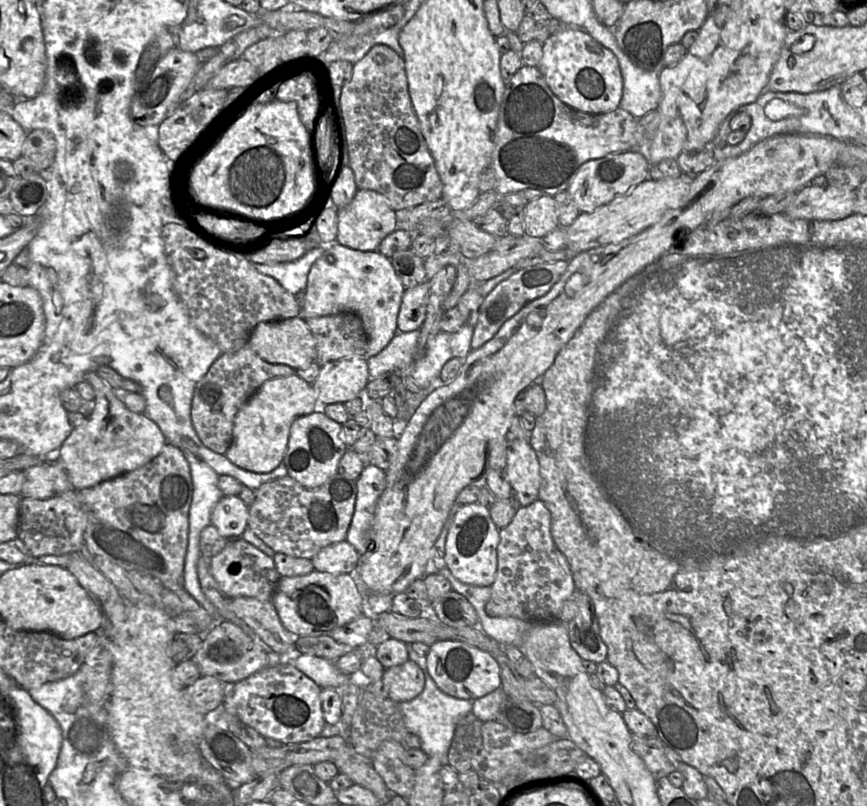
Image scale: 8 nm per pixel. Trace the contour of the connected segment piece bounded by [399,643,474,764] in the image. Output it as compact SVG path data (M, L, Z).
M406 643L409 659L414 661L424 673L425 686L423 691L414 699L399 703L402 710L404 723L408 732L416 734L421 739L420 749L428 757L439 757L443 764L446 763L448 751L454 736L455 728L461 717L472 711L474 700L459 699L442 692L427 669L427 660L414 651L412 643Z

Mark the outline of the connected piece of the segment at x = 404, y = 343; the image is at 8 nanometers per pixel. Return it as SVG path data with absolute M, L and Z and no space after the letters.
M398 328L390 343L377 355L367 359L370 379L383 373L409 372L417 361L419 331L401 333Z

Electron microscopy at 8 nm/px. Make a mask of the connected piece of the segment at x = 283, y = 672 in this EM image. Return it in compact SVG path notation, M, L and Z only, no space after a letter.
M279 657L276 661L248 678L229 685L223 707L262 737L282 744L307 742L320 736L326 724L322 711L322 688L289 661Z

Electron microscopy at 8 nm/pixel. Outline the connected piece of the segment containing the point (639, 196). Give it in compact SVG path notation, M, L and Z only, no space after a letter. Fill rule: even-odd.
M681 174L677 178L646 179L627 194L615 197L611 202L596 208L591 213L581 212L566 228L566 247L572 252L587 251L592 248L619 243L650 227L670 209L687 202L687 194L693 177Z

